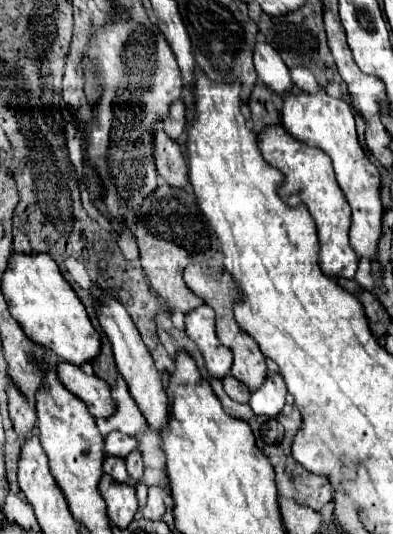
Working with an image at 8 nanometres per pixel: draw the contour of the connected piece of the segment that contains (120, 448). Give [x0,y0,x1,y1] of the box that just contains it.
[105,432,137,458]

